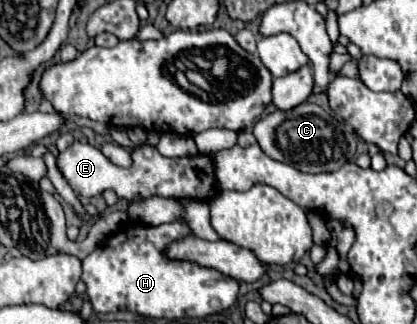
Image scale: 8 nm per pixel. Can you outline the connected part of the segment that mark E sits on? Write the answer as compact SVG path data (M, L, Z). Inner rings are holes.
M73 142L67 150L59 152L57 168L61 170L63 178L69 186L85 198L97 196L103 190L111 188L123 200L139 200L149 196L163 196L163 198L193 198L193 200L209 200L215 192L215 178L213 178L213 162L209 156L187 156L187 158L165 158L153 146L137 148L131 152L133 166L121 168L109 162L101 150L93 148L91 144Z

